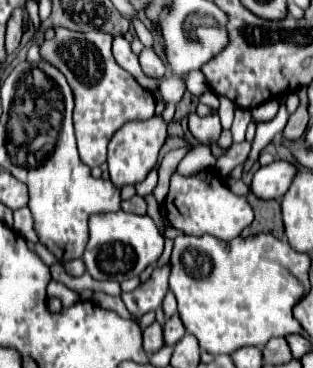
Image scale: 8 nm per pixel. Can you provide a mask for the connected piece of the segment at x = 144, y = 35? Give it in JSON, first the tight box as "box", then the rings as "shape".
{"box":[124,16,154,48],"shape":[[[124,16],[125,18],[128,18],[131,21],[131,24],[133,25],[135,32],[137,34],[137,37],[142,42],[142,44],[146,48],[152,48],[154,43],[154,36],[150,30],[146,28],[146,26],[138,19]]]}

